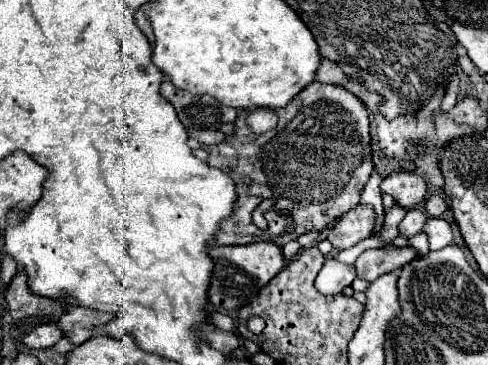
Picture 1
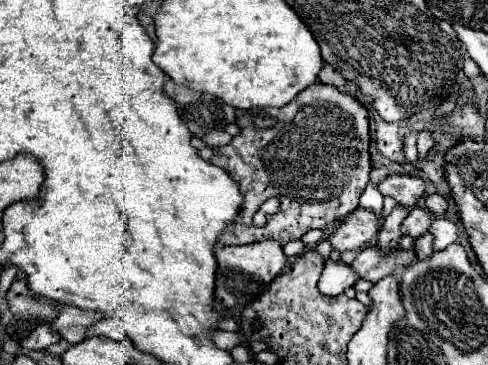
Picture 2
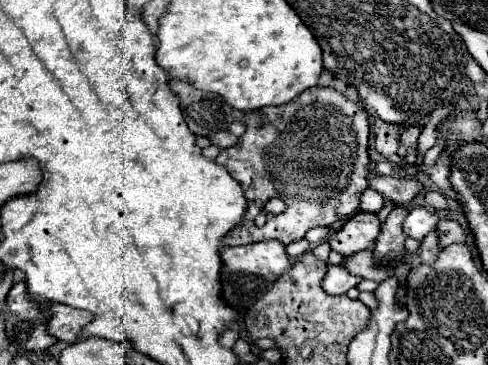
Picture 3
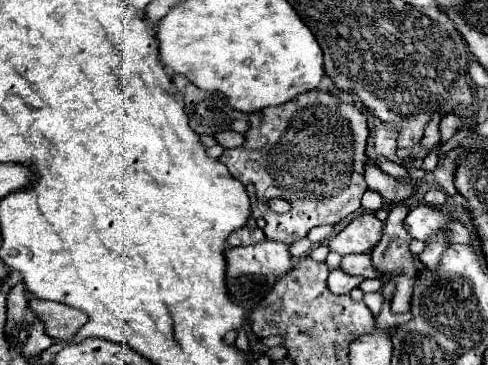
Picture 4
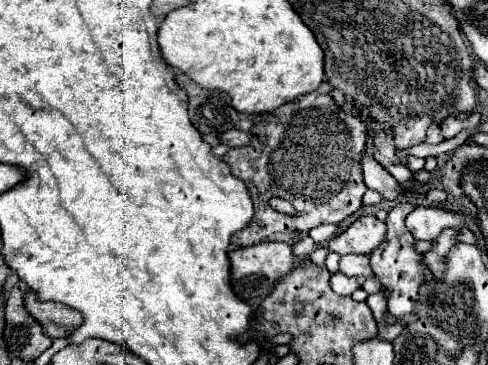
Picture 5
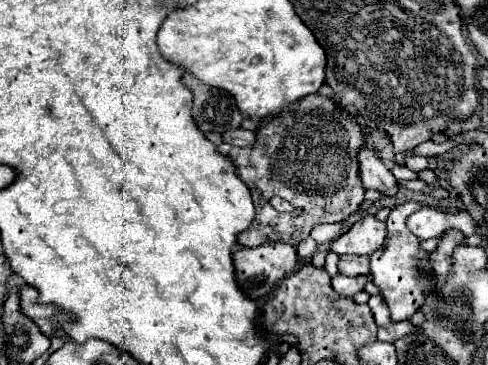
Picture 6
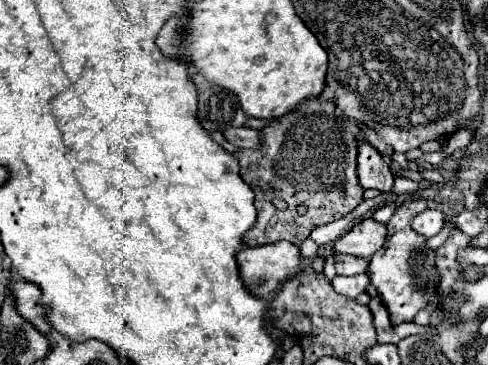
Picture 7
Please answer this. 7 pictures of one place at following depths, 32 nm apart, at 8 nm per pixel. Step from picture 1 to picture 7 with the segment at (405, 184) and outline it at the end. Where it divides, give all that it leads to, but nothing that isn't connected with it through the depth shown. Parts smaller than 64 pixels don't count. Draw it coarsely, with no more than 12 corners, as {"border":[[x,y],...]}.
{"border":[[368,142],[358,148],[358,180],[364,188],[392,192],[394,176]]}

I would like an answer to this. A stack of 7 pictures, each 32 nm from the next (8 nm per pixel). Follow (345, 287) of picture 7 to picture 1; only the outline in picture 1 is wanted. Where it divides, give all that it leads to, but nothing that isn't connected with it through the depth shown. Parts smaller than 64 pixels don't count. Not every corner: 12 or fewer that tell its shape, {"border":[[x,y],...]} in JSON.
{"border":[[328,258],[316,288],[338,294],[356,278],[356,268]]}

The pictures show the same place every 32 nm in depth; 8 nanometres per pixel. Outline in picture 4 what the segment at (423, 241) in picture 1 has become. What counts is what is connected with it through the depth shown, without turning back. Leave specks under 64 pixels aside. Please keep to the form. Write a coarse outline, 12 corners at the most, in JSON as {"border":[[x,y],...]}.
{"border":[[446,232],[432,234],[418,256],[428,268],[436,268],[446,250]]}

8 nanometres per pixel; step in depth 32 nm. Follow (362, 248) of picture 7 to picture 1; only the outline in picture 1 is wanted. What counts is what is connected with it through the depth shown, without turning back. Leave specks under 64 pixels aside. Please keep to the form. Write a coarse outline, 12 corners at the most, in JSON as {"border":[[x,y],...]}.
{"border":[[358,204],[340,216],[328,242],[352,248],[370,238],[374,210]]}

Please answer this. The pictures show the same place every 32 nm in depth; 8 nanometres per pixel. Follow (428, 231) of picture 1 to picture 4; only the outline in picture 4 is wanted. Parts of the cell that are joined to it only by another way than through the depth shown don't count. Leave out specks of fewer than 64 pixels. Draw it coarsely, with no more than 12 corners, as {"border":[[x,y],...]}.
{"border":[[460,222],[444,226],[450,234],[450,244],[470,242],[470,232]]}

